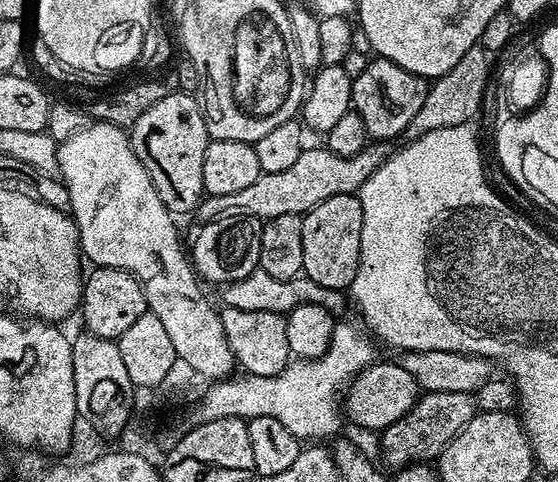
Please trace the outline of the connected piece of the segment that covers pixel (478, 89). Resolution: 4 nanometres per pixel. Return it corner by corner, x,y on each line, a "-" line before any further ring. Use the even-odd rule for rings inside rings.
475,47
451,67
451,71
444,73
430,84
427,99
423,99
423,107
415,119
411,119
407,130
410,138
421,137
427,131
439,131
439,127
459,127
468,125
481,112
481,101
484,99
485,88
491,83
489,77
490,54
484,49

